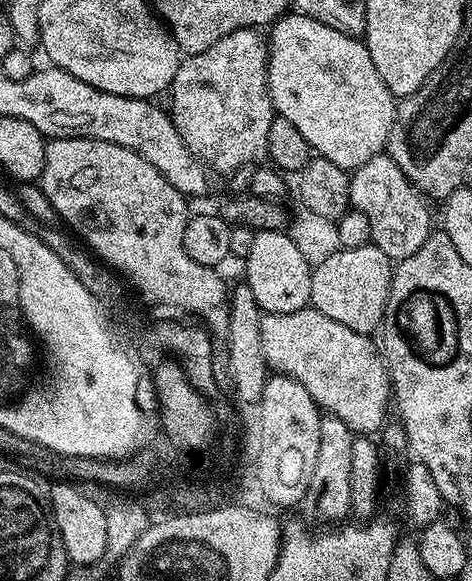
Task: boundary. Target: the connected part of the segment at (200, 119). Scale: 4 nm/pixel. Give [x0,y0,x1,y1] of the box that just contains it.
[169,28,276,172]

